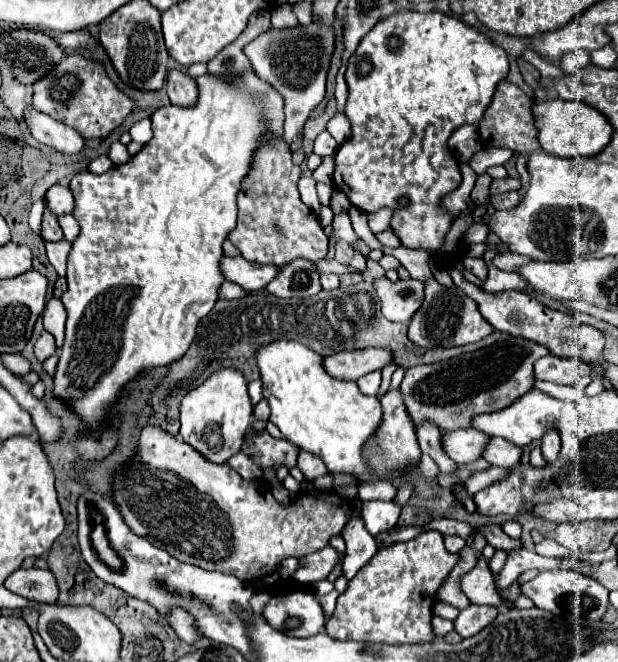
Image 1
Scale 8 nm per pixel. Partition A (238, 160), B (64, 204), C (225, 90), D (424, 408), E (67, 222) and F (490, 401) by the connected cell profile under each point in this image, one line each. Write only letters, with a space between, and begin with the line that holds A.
A C
B
D F
E

